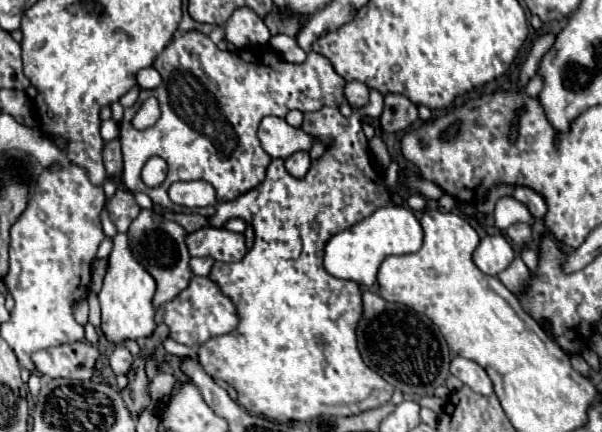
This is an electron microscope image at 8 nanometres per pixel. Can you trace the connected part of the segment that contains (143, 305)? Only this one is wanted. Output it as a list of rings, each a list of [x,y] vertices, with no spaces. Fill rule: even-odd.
[[[117,232],[113,238],[113,252],[109,256],[109,270],[103,280],[103,288],[99,292],[101,302],[101,332],[105,338],[119,346],[125,340],[139,340],[147,338],[155,330],[155,308],[153,308],[153,294],[155,294],[155,280],[129,256],[129,238],[123,232]]]

